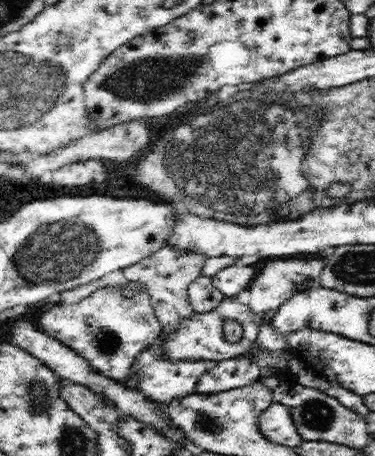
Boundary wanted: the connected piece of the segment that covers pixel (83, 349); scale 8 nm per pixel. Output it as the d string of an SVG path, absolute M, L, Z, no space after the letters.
M98 289L78 303L55 305L36 319L46 334L84 357L92 370L123 382L132 376L140 352L160 334L146 291L126 298L112 289Z

